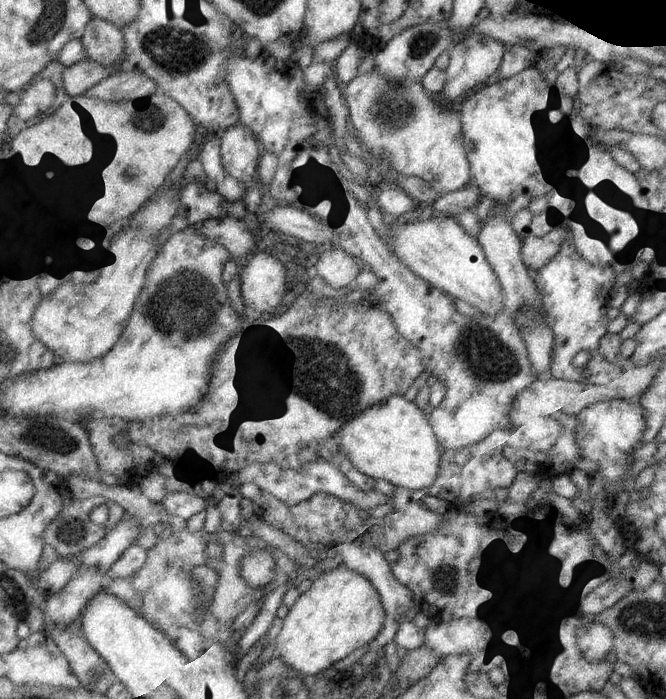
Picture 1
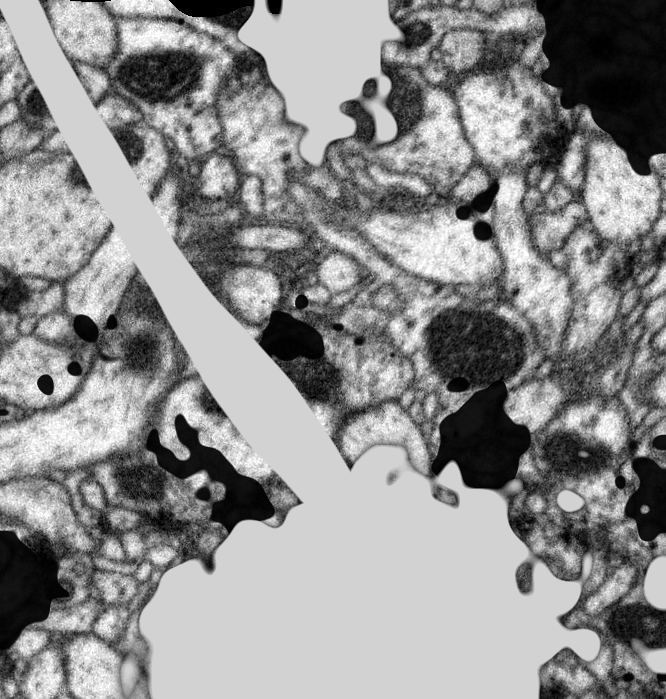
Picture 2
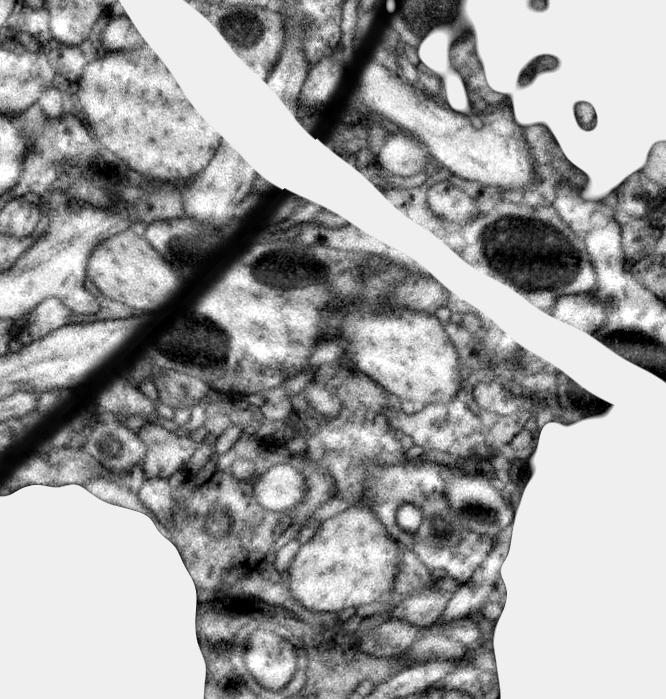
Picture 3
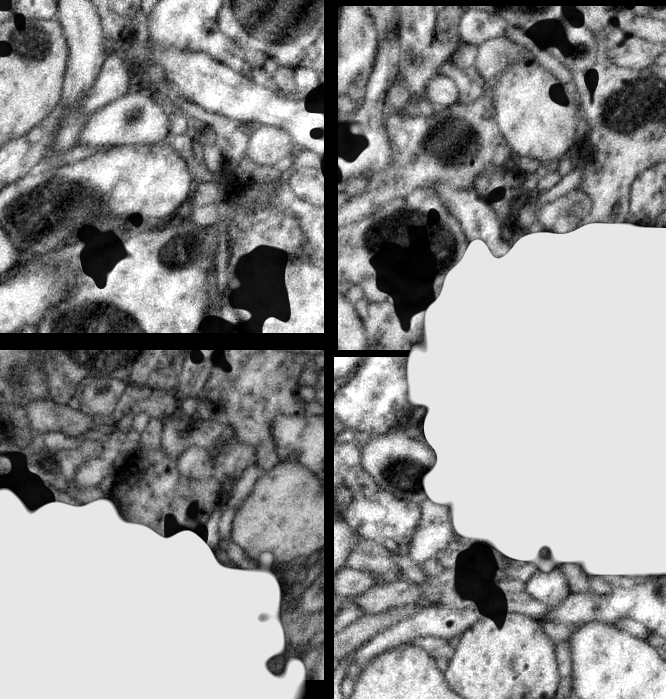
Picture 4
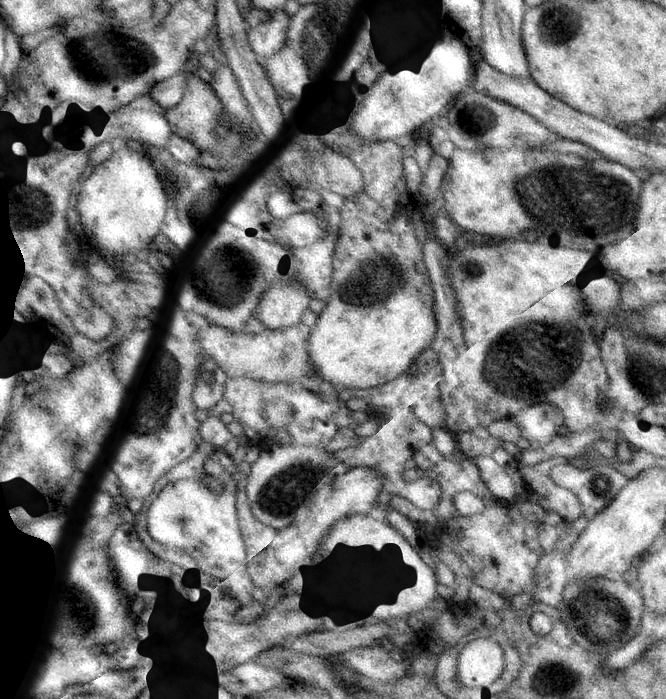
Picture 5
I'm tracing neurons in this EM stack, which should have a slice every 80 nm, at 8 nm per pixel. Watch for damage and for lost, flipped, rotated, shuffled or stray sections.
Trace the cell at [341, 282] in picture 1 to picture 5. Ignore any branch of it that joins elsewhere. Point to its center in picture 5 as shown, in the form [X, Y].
[332, 169]

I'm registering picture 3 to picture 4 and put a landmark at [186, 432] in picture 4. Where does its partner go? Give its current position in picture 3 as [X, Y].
[266, 449]

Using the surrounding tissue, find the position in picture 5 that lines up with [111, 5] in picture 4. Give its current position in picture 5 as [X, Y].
[467, 4]

